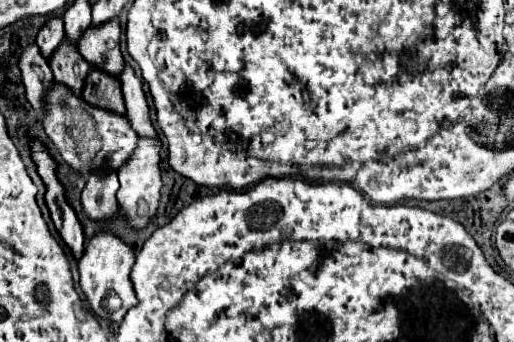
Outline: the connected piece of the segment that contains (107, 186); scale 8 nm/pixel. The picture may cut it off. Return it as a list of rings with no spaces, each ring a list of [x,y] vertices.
[[[97,171],[89,177],[83,193],[81,193],[81,203],[83,203],[83,213],[91,221],[109,221],[117,215],[117,199],[115,193],[119,189],[119,179],[111,171]]]

